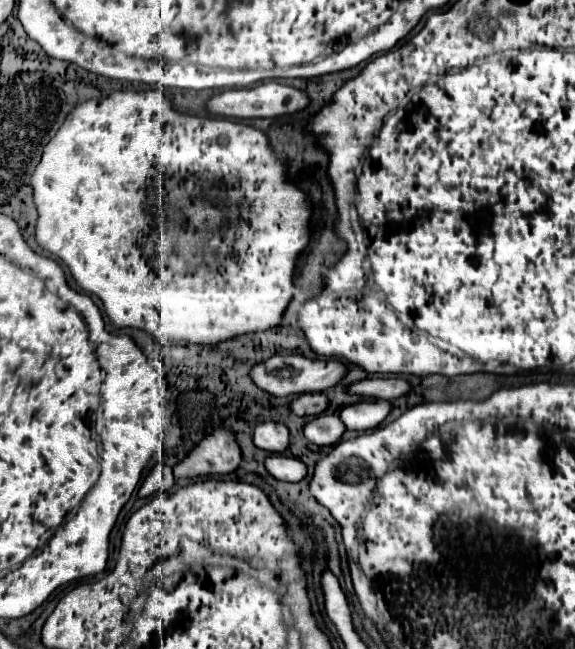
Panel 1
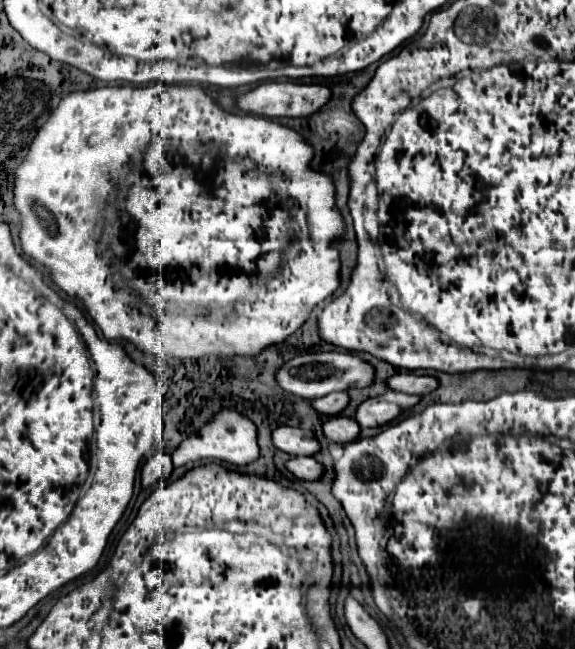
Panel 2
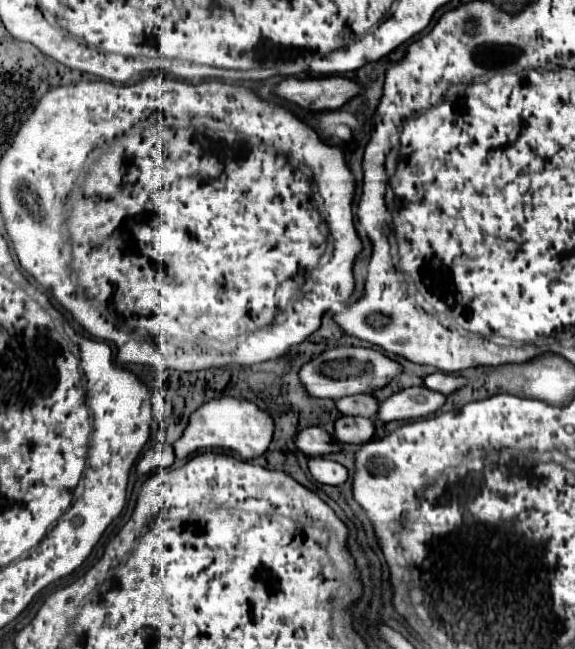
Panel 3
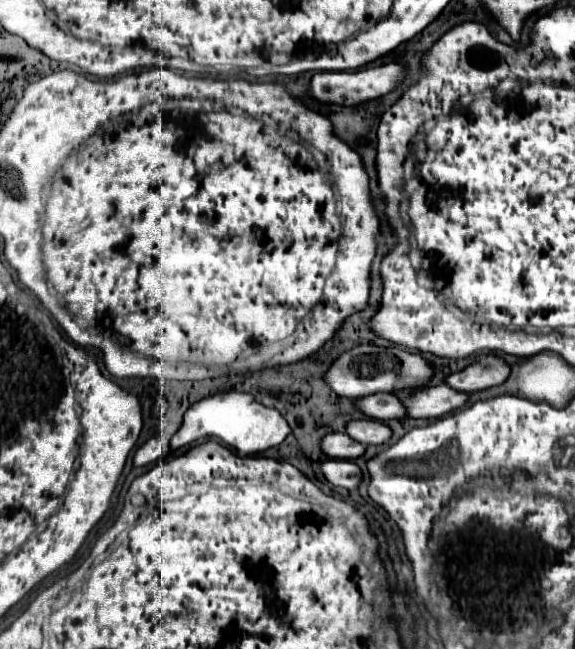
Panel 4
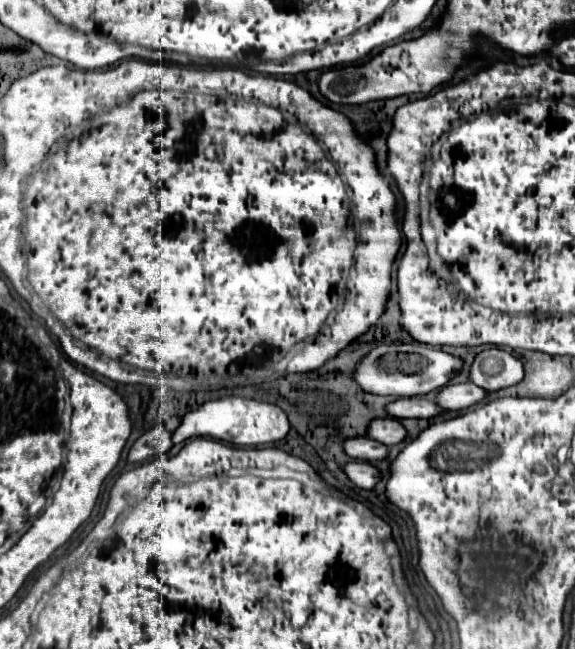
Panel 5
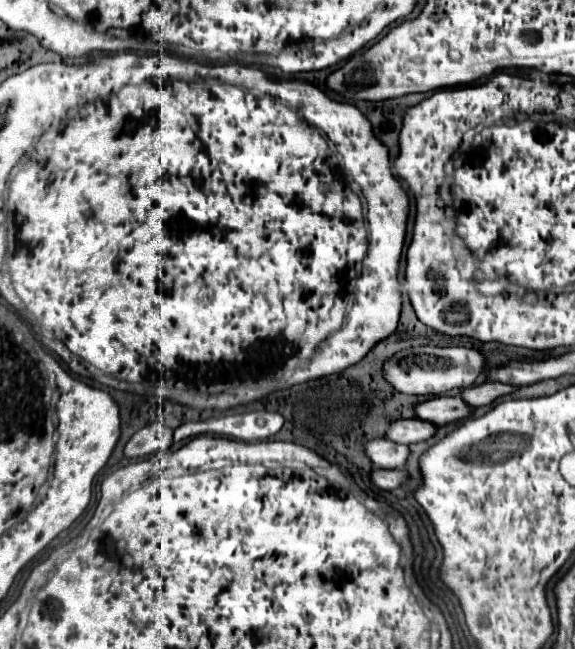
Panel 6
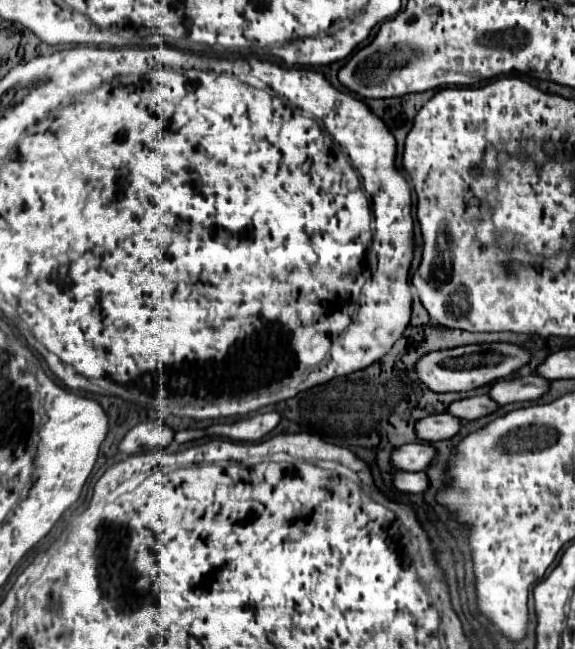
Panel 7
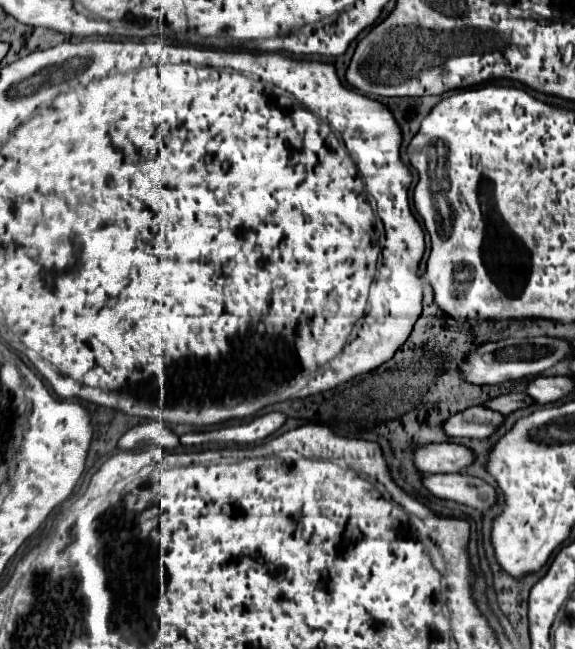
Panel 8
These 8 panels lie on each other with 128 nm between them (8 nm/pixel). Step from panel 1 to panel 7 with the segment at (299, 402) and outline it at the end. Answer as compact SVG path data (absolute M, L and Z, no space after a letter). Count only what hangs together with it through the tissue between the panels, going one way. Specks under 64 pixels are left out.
M472 396L472 398L464 398L464 400L456 400L452 402L446 412L454 418L460 418L460 420L476 420L476 418L482 418L490 412L494 412L498 408L496 402L492 402L490 398L486 396Z

